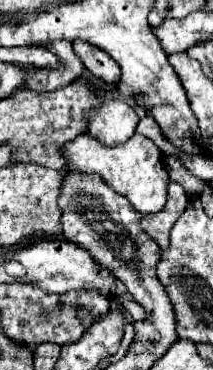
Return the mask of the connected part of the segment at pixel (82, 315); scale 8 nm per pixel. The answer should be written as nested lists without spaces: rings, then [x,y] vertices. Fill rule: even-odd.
[[[75,307],[75,311],[77,311],[77,317],[81,319],[83,331],[89,331],[91,325],[93,325],[97,319],[101,319],[101,315],[93,315],[93,313],[91,313],[89,309],[85,309],[85,307]]]

